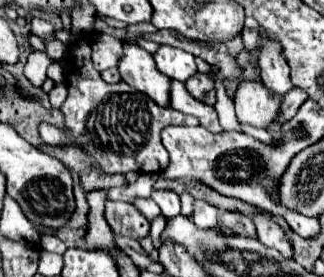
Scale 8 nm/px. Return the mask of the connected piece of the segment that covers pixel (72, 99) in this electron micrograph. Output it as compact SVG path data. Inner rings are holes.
M83 35L69 45L65 59L77 59L79 63L75 71L67 73L67 99L61 105L67 133L51 125L41 125L43 141L49 145L59 145L65 139L75 141L99 161L105 173L161 173L169 165L167 149L161 143L163 127L199 125L199 119L175 109L161 109L149 97L137 95L133 89L125 89L125 83L105 83L91 63L91 43L93 35Z

